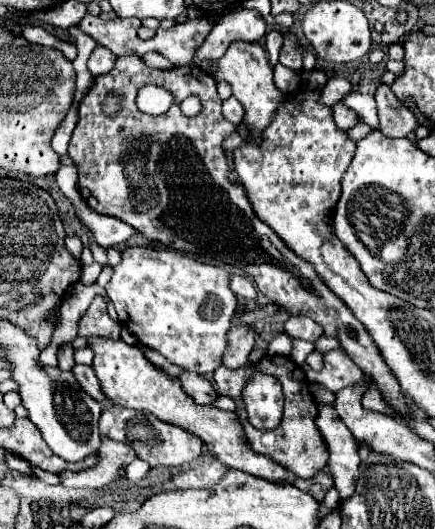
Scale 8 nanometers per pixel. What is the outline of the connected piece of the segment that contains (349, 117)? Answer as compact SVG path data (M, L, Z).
M337 103L336 105L333 105L332 110L334 121L342 130L349 130L361 123L361 120L357 116L356 112L343 103Z

